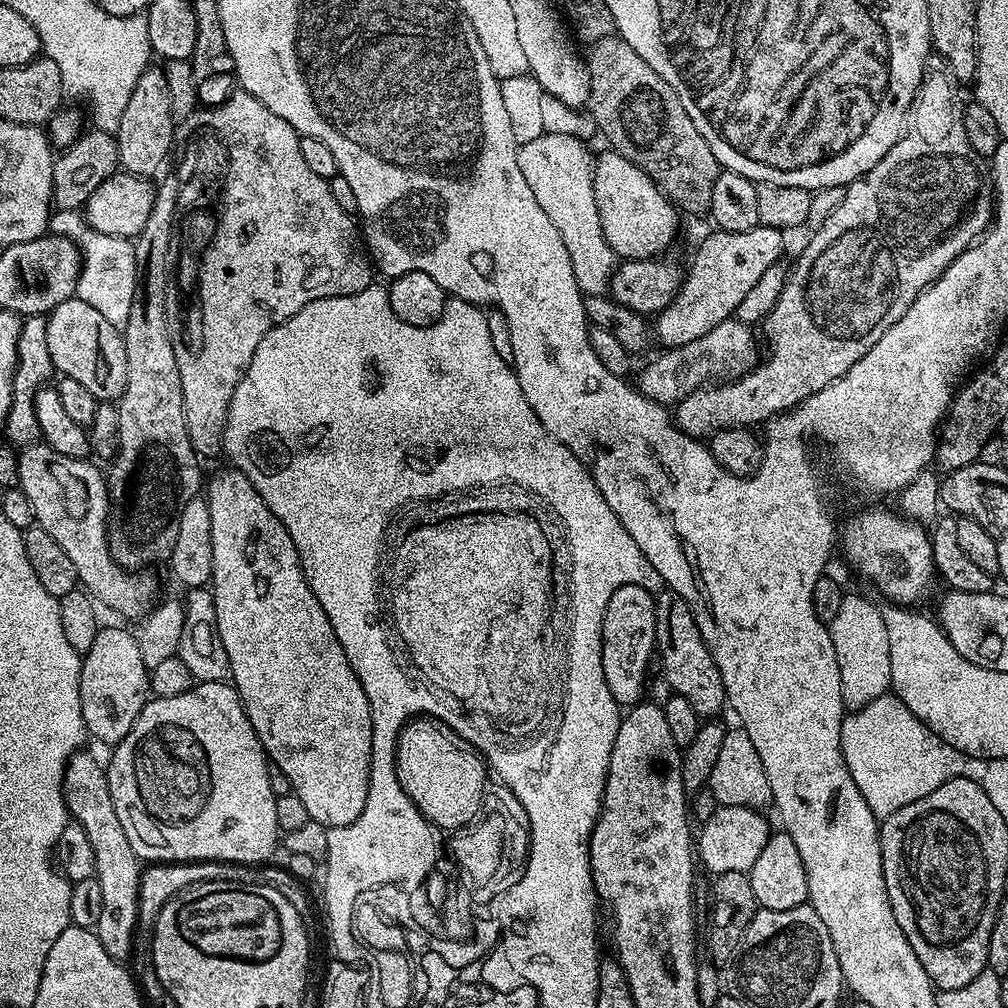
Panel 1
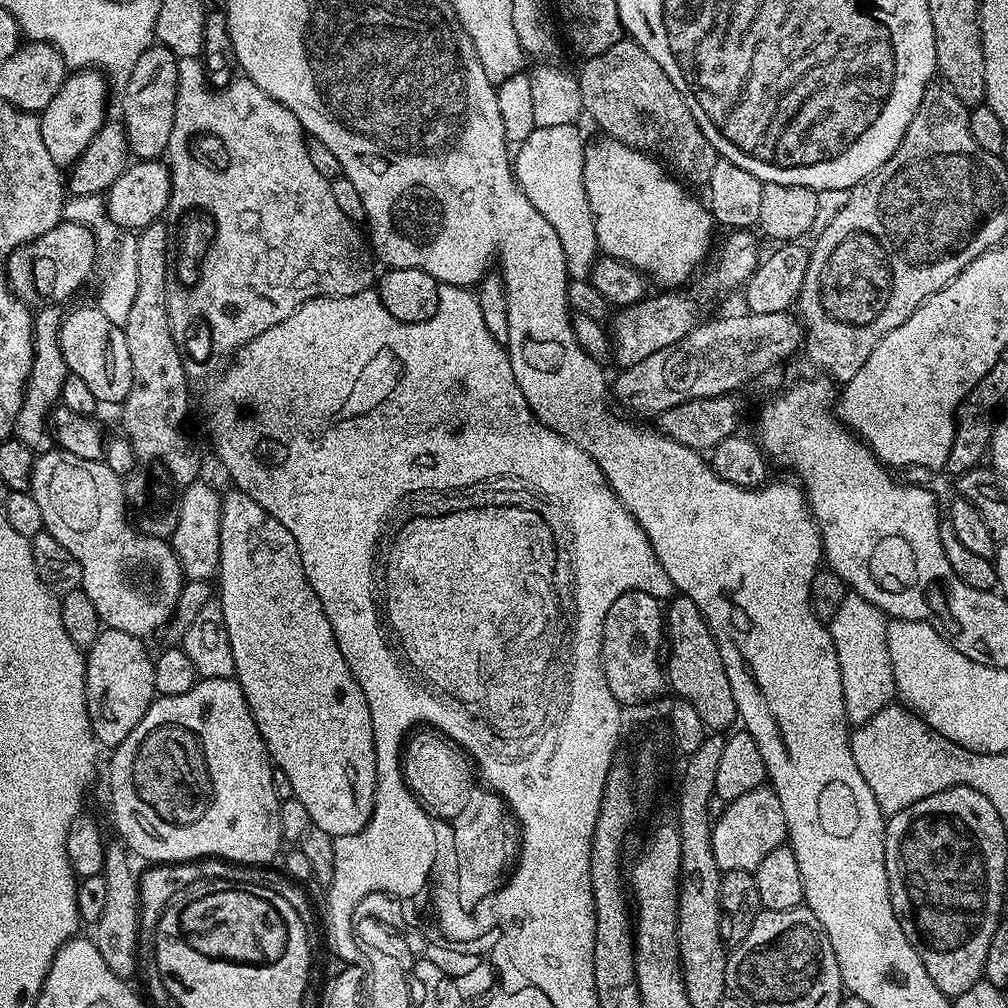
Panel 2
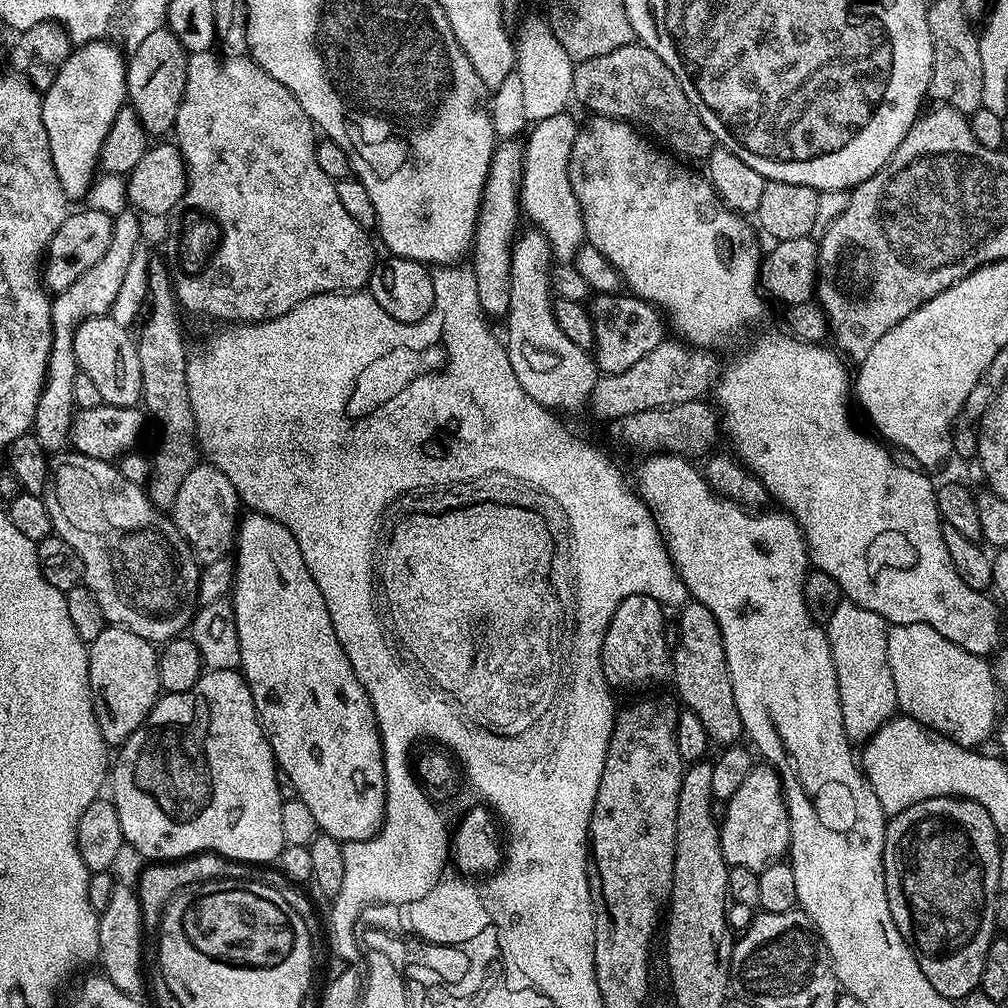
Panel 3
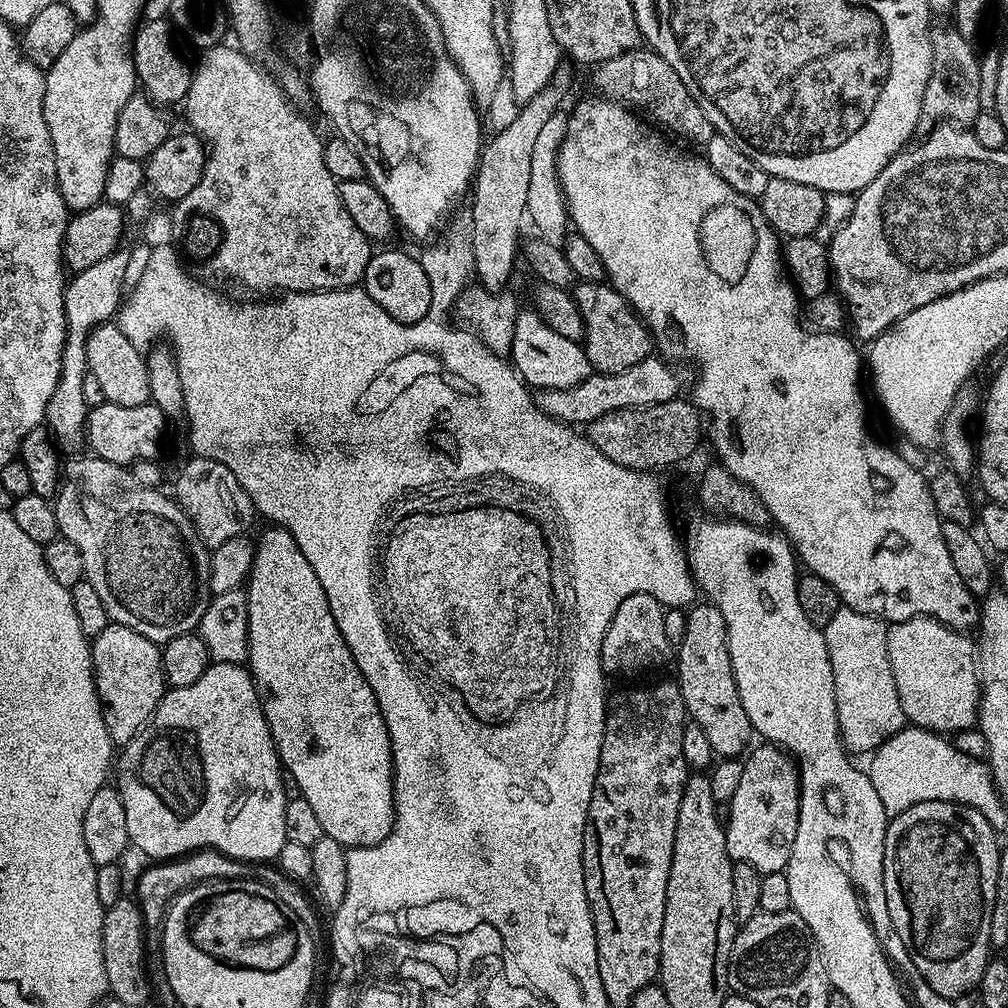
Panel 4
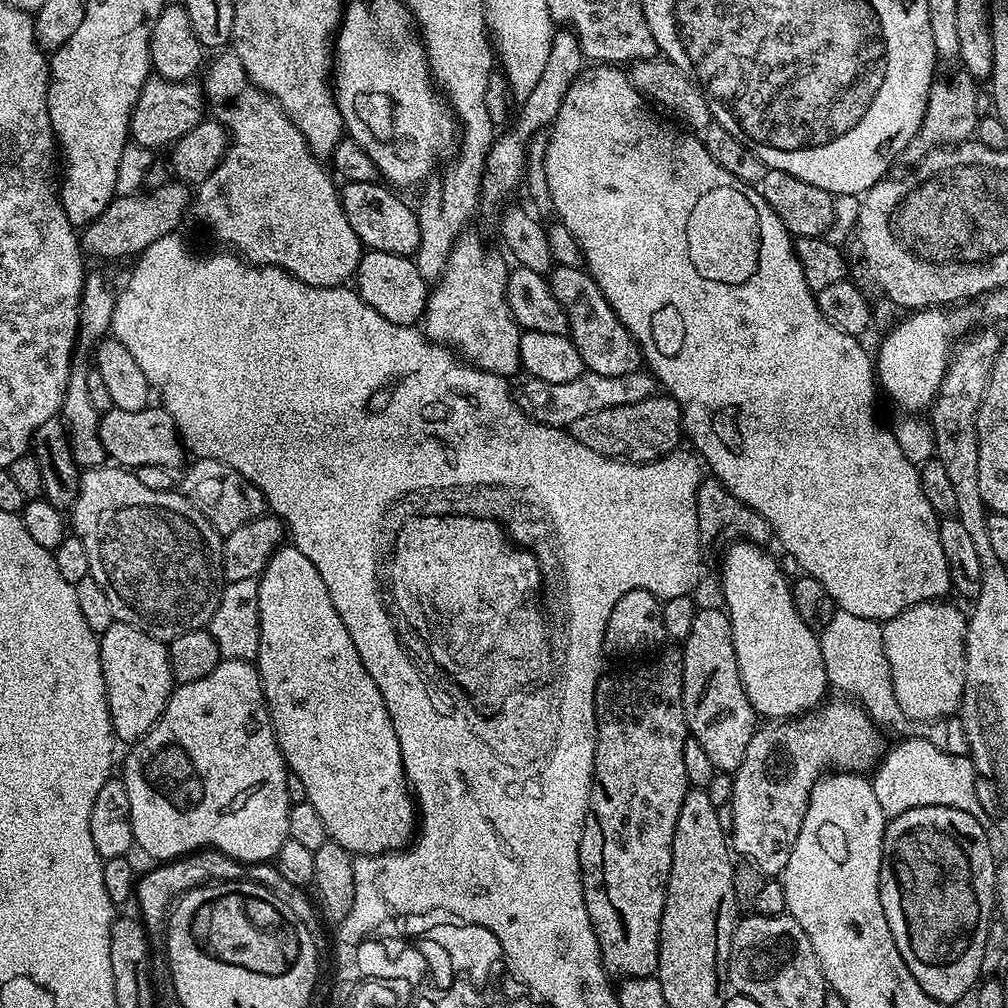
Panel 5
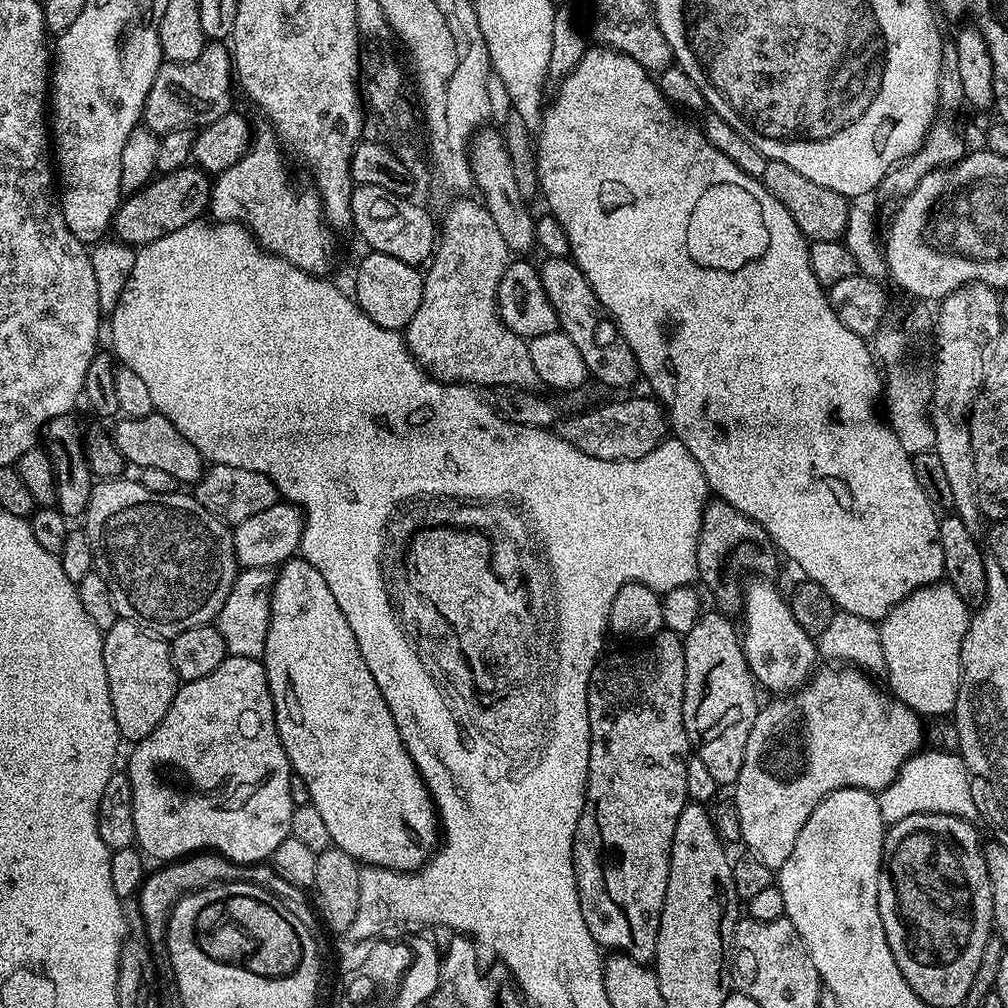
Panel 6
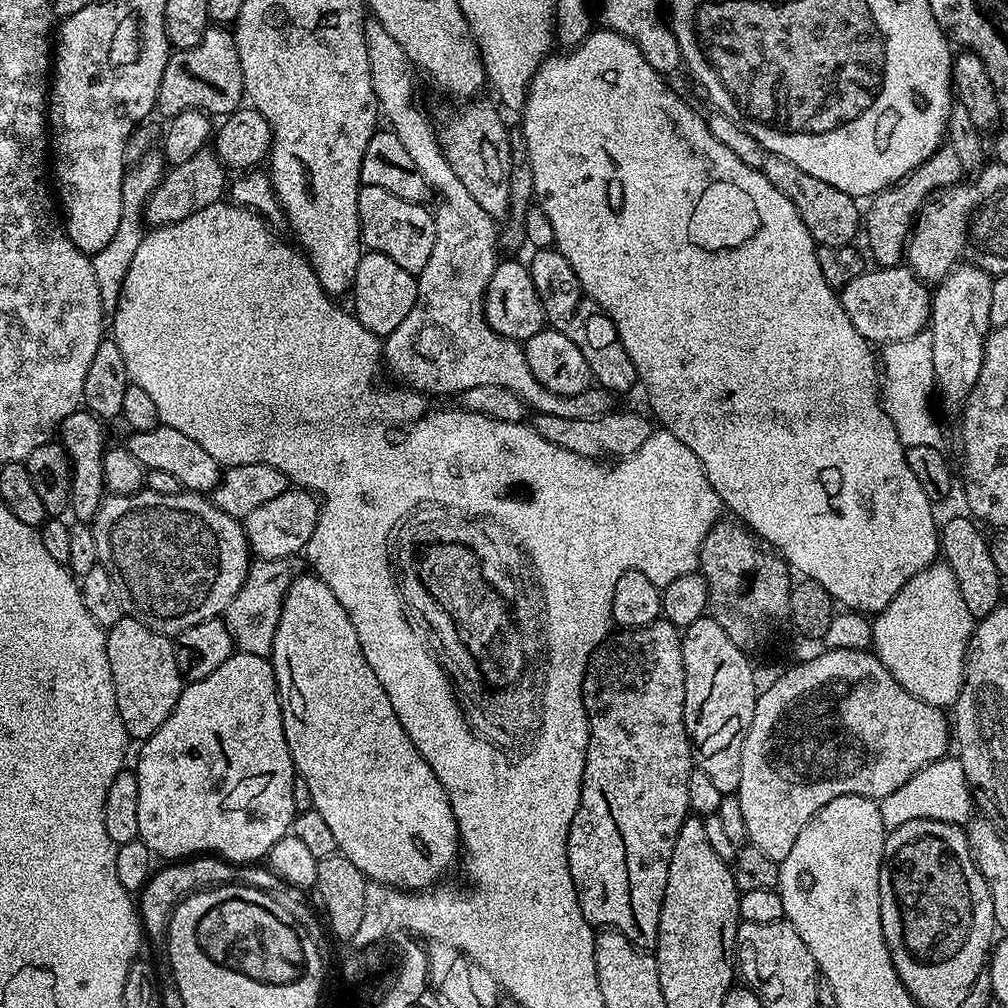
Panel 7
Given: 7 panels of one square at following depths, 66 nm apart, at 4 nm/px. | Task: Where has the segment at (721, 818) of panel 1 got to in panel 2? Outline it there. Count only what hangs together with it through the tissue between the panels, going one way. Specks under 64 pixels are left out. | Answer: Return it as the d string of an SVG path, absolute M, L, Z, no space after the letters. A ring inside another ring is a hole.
M770 786L755 788L738 798L727 801L725 813L712 826L714 862L718 862L721 873L730 870L746 870L755 873L756 867L762 862L762 858L766 858L766 854L770 854L770 850L774 850L787 840L786 814L782 814L782 802L778 802L776 791Z

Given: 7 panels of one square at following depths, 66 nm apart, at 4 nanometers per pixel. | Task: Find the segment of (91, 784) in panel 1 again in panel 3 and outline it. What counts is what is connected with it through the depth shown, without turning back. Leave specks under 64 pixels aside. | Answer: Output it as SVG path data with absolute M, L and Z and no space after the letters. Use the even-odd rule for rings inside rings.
M118 886L110 897L110 906L99 913L98 942L100 954L98 964L101 964L103 975L108 977L122 994L139 997L144 988L144 919L140 909L140 898L136 895L135 887Z

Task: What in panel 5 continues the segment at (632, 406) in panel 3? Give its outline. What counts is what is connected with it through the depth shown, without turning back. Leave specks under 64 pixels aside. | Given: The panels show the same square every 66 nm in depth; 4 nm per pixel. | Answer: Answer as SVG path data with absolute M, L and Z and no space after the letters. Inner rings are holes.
M585 370L581 372L578 378L559 380L558 382L524 378L524 381L520 385L515 385L512 388L512 401L520 407L522 414L526 414L534 422L568 430L571 429L574 422L578 422L578 418L582 418L586 414L594 414L597 410L609 408L610 406L626 406L630 402L642 402L648 396L653 395L657 391L657 388L658 381L656 377L647 370L641 370L634 374L622 374L618 378L606 378L602 374L594 374Z

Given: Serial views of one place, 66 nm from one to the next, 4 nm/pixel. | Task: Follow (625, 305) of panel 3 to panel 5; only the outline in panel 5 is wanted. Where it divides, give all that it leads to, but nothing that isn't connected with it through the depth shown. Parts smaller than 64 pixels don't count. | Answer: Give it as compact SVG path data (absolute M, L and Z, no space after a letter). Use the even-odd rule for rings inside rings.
M556 264L547 273L547 278L554 298L558 298L562 310L566 310L571 342L587 371L602 374L606 378L618 378L622 374L641 371L642 357L635 338L617 318L598 282L594 282L594 278L584 268Z

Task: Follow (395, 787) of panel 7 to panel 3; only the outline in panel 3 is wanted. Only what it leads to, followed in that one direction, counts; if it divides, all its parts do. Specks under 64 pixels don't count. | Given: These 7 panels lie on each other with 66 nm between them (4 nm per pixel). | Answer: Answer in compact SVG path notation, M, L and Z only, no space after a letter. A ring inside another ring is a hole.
M249 511L248 517L239 521L234 541L234 583L230 593L236 629L238 630L238 650L240 651L239 671L244 673L244 681L250 686L256 713L260 723L264 725L264 733L272 747L279 771L290 774L290 782L294 782L296 799L306 802L307 808L314 814L317 829L325 836L332 836L341 842L350 840L368 840L375 836L384 822L384 795L386 794L386 778L384 777L384 755L378 722L374 718L374 706L358 678L354 674L354 666L350 666L350 658L346 658L346 650L342 650L342 642L338 642L338 634L334 634L334 622L330 622L330 610L326 610L326 598L322 598L322 590L318 590L318 582L306 570L306 562L302 558L302 550L298 550L298 542L294 542L294 534L269 516L261 512Z

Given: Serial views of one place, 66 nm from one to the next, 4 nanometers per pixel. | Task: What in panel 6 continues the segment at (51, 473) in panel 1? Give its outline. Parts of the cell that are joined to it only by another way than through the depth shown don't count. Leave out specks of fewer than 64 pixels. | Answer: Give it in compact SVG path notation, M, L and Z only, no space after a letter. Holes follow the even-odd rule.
M117 478L114 480L100 480L90 494L90 502L82 517L82 527L85 534L90 538L90 550L94 550L94 571L103 578L106 586L110 586L110 598L114 598L114 606L119 619L132 620L140 624L149 632L156 633L161 638L171 638L182 634L182 630L197 628L203 624L212 624L216 615L222 610L222 602L226 602L226 594L230 594L230 586L234 586L238 565L234 554L234 542L232 541L232 528L224 521L210 514L206 506L196 501L195 495L186 493L184 490L177 490L170 494L154 494L154 490L146 490L139 479Z

